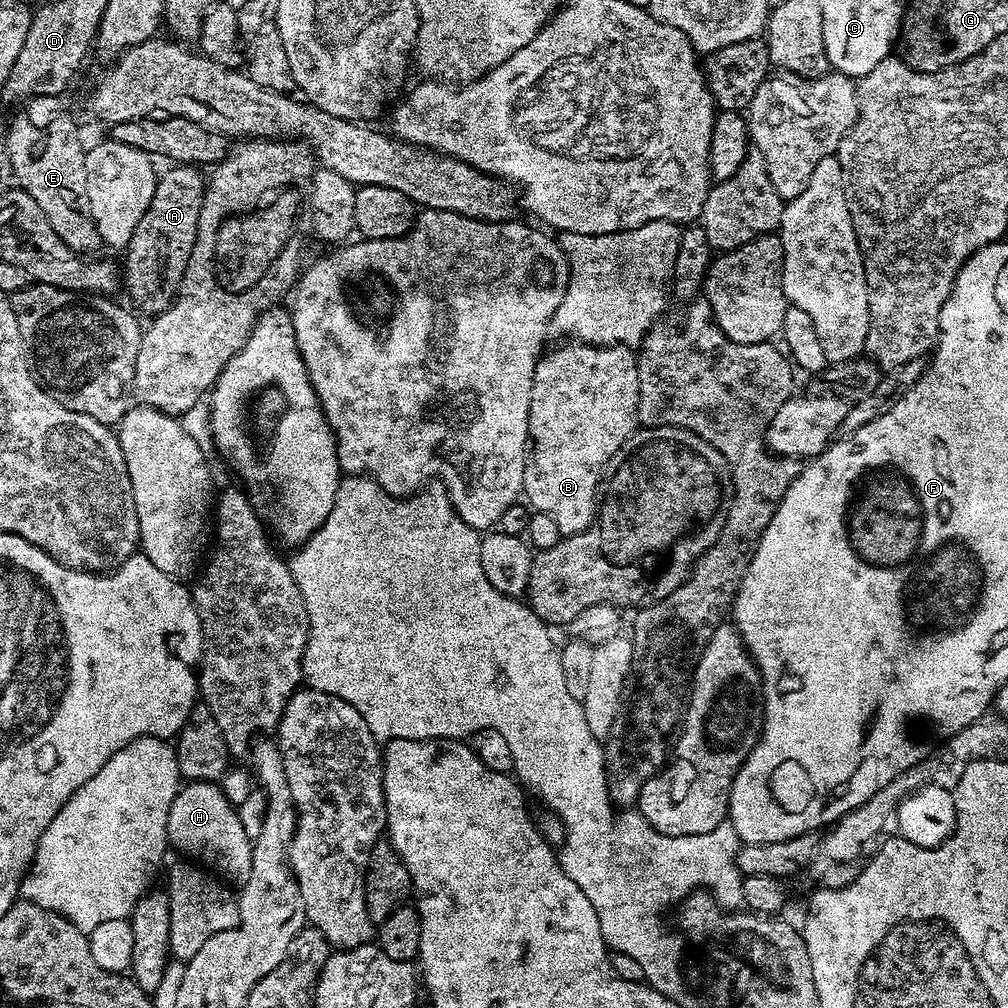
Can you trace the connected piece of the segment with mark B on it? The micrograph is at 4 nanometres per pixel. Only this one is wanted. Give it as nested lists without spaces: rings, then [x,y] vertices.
[[[564,342],[561,348],[556,348],[552,353],[541,355],[540,361],[536,363],[532,389],[530,390],[530,422],[528,423],[528,455],[524,465],[524,490],[523,499],[529,500],[535,511],[542,514],[550,514],[554,523],[558,526],[561,537],[573,536],[579,532],[585,532],[592,527],[592,522],[598,507],[598,489],[602,483],[602,473],[607,468],[610,458],[618,454],[618,450],[631,438],[633,432],[637,431],[638,421],[636,411],[638,410],[638,366],[636,365],[637,353],[633,349],[624,347],[623,344],[610,344],[601,346],[598,344],[585,344],[583,342]]]

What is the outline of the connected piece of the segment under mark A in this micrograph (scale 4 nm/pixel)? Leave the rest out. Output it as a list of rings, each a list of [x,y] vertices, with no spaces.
[[[168,166],[165,172],[159,173],[154,198],[150,198],[150,206],[146,214],[142,214],[138,226],[134,226],[134,234],[130,238],[128,247],[123,249],[122,288],[123,291],[128,291],[128,296],[132,299],[131,307],[141,313],[144,311],[145,317],[151,318],[165,312],[180,291],[180,283],[186,274],[188,260],[196,245],[200,211],[204,205],[206,176],[200,171],[201,169],[196,166]]]

